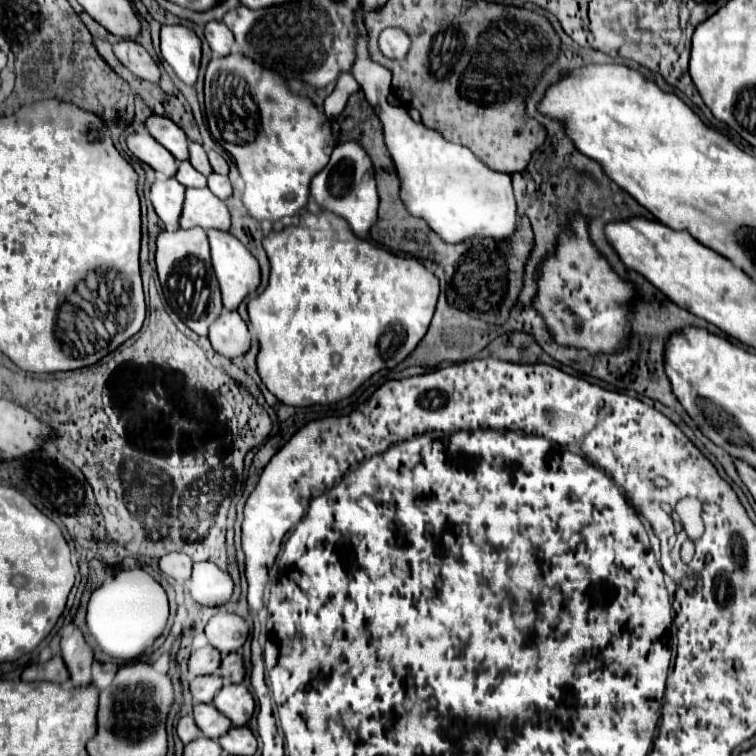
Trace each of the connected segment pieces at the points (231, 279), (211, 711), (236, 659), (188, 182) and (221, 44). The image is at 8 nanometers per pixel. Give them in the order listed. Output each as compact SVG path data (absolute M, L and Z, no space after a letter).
M208 230L208 238L210 238L210 248L212 248L212 266L222 290L222 300L224 300L224 308L226 310L236 310L240 306L240 302L254 292L260 286L260 266L258 260L250 254L250 250L230 232L222 232L222 230Z
M194 704L194 718L202 734L212 740L218 740L232 728L232 722L214 704Z
M232 652L228 656L224 656L222 660L222 676L226 682L232 682L232 684L238 684L244 680L244 660L242 660L242 654L240 652Z
M180 162L176 180L186 188L204 188L206 186L206 178L196 168L192 168L190 162Z
M208 22L204 28L204 36L214 52L214 56L228 56L230 54L230 46L234 42L234 34L230 32L230 28L224 22Z

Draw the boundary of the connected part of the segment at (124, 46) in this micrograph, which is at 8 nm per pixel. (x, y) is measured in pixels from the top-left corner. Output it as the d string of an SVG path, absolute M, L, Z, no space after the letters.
M120 40L114 46L114 54L118 56L118 60L138 78L158 84L160 82L160 66L156 60L152 60L152 56L134 40Z

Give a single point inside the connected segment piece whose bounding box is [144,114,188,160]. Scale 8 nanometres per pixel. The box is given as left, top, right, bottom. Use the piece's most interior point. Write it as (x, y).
(171, 136)

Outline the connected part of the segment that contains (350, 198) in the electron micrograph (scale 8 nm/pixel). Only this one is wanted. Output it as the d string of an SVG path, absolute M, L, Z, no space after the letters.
M344 142L338 144L330 156L330 162L318 172L310 184L310 192L316 198L318 206L324 210L330 210L344 220L348 220L350 228L356 232L356 236L366 238L368 230L376 222L376 210L378 210L378 192L376 192L376 180L374 180L374 168L372 160L368 160L368 154L360 144L356 142Z

